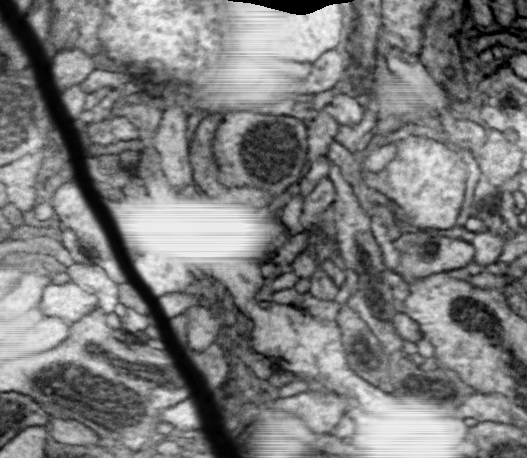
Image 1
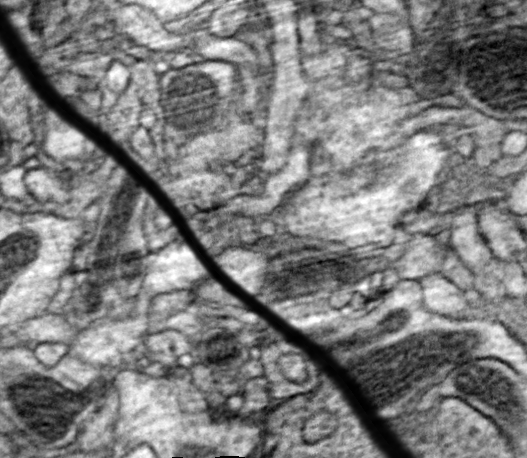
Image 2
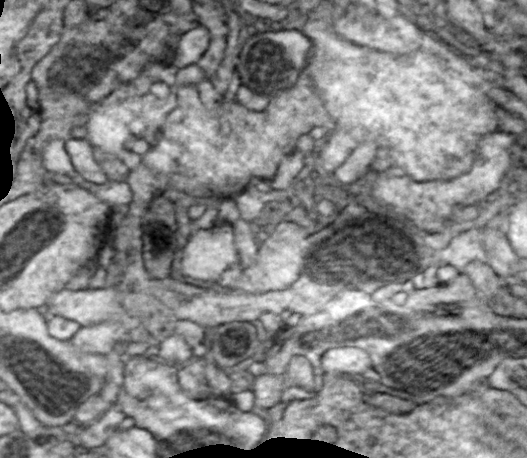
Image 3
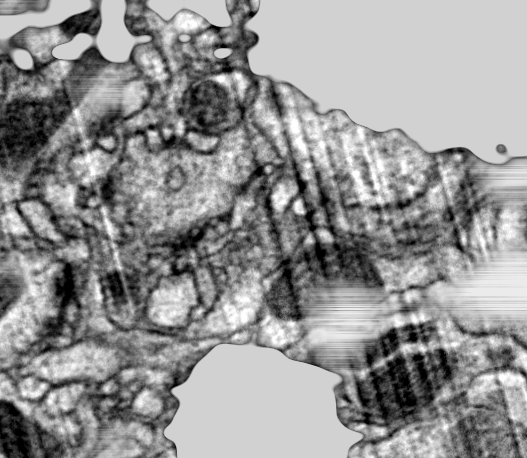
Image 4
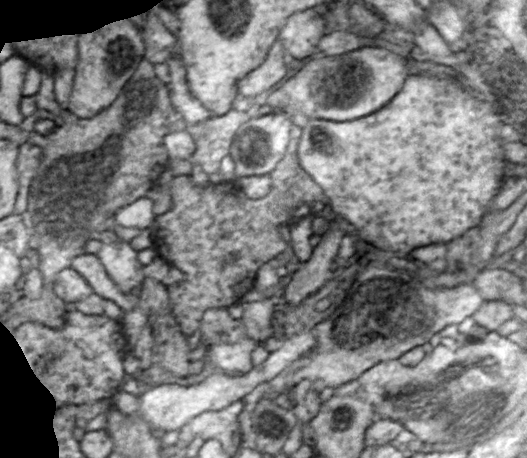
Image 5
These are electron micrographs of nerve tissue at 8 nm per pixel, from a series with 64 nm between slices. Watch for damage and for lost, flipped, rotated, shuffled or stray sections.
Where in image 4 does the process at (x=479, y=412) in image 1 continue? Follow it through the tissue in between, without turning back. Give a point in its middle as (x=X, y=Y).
(x=87, y=361)

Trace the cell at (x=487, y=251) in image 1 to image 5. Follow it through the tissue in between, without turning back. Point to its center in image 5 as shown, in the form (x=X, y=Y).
(x=69, y=287)

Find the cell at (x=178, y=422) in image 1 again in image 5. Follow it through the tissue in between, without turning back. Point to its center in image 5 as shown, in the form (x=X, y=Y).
(x=383, y=431)

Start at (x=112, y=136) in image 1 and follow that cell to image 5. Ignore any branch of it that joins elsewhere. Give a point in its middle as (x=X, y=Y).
(x=337, y=90)

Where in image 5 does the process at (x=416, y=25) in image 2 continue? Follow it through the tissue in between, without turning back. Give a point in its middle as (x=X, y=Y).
(x=442, y=15)

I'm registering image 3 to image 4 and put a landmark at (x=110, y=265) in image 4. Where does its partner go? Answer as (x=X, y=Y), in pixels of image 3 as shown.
(x=150, y=212)

